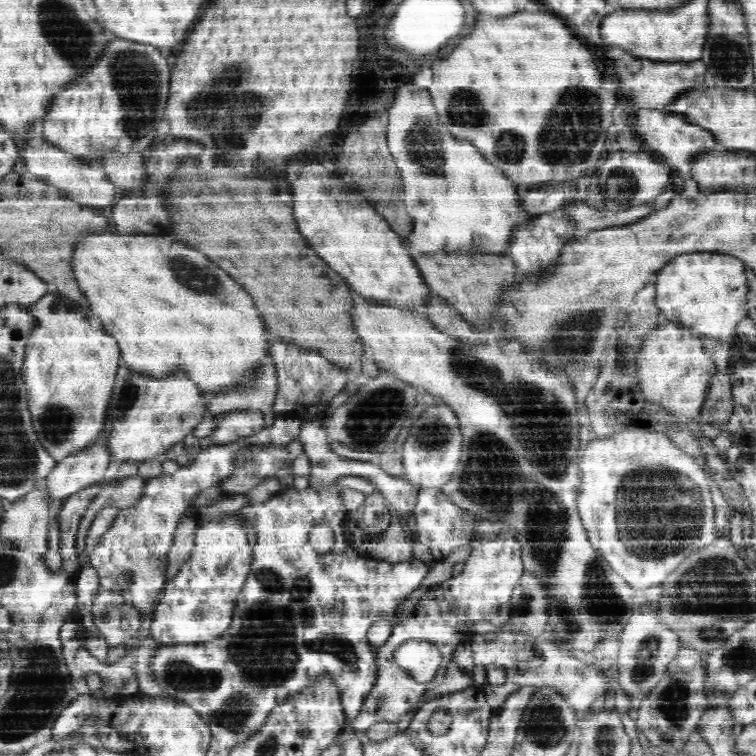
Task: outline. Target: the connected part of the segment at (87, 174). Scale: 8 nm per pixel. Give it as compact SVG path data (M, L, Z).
M26 139L23 149L26 150L26 156L22 156L22 158L28 162L27 170L31 174L35 174L39 179L51 182L59 189L62 188L64 194L68 194L70 198L74 198L74 200L78 200L80 204L86 204L86 206L104 206L106 208L106 206L114 206L114 204L120 202L122 192L116 188L116 184L112 182L108 173L104 172L105 168L102 165L82 166L82 164L78 164L78 160L71 158L71 156L66 156L59 150L46 146L44 140L42 140L38 152L36 152L36 148L32 148L28 142L29 139Z

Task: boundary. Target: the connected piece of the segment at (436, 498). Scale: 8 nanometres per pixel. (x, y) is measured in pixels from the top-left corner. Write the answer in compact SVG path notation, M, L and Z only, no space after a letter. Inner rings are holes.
M440 488L419 491L416 514L414 514L417 525L414 528L419 539L424 540L423 544L426 544L428 548L432 548L433 556L436 556L436 560L438 560L442 556L448 556L452 552L452 548L464 546L470 540L470 536L474 534L473 529L478 524L478 520L462 512L454 504L448 504L448 500L443 496Z

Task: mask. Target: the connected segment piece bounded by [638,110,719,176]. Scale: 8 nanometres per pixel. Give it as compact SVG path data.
M640 110L638 112L638 130L648 140L650 148L662 152L666 156L666 162L676 166L680 176L690 176L692 162L718 146L718 136L709 128L694 123L689 117L679 112L662 112L662 110Z

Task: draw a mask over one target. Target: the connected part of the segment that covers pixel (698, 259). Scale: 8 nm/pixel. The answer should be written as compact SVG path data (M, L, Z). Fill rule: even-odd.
M694 252L678 256L657 274L656 303L670 321L710 336L734 340L738 324L748 316L750 278L745 260L739 256L720 252Z

